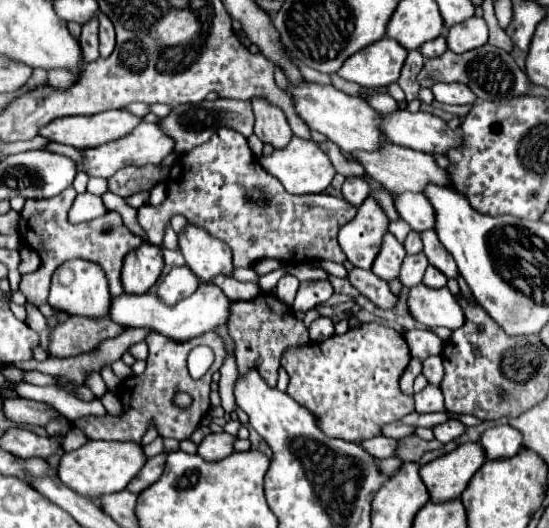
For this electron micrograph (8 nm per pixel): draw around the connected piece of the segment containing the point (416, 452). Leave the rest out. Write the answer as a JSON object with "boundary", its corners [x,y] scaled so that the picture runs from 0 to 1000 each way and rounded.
{"boundary":[[[745,824],[745,828],[730,831],[730,843],[723,850],[723,866],[730,866],[734,873],[763,873],[770,866],[770,858],[800,850],[800,847],[803,847],[803,839],[796,831],[774,835],[760,824]]]}

